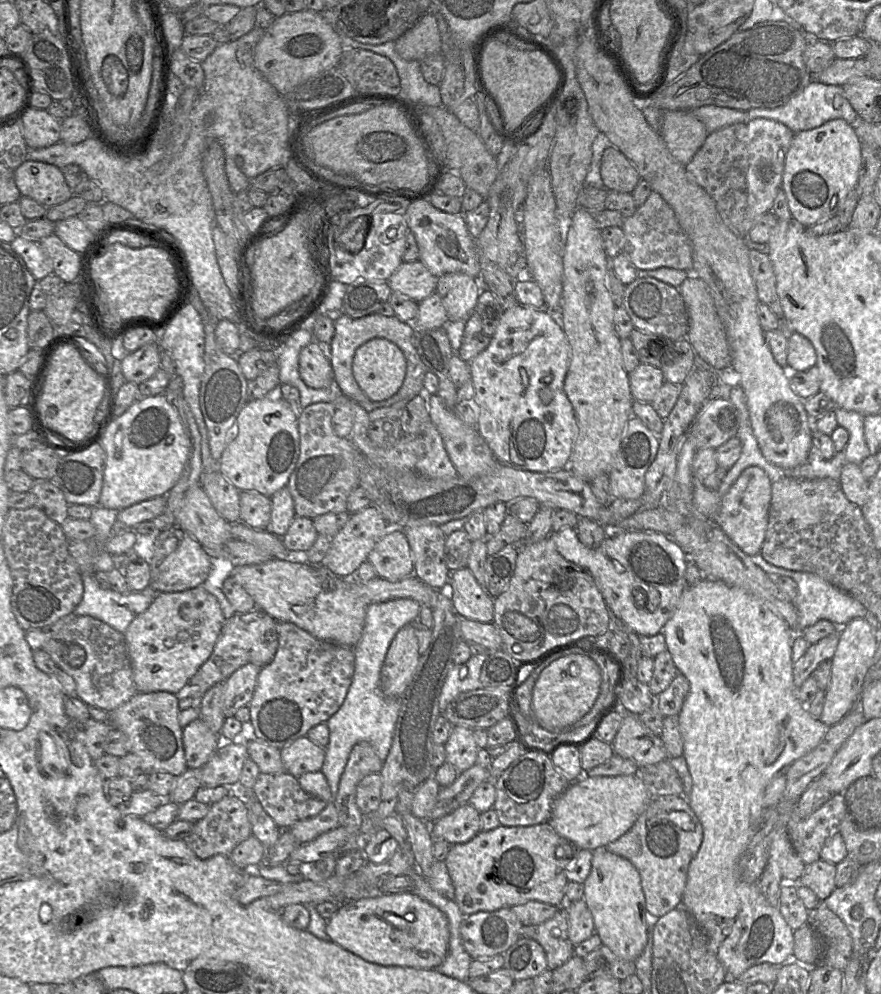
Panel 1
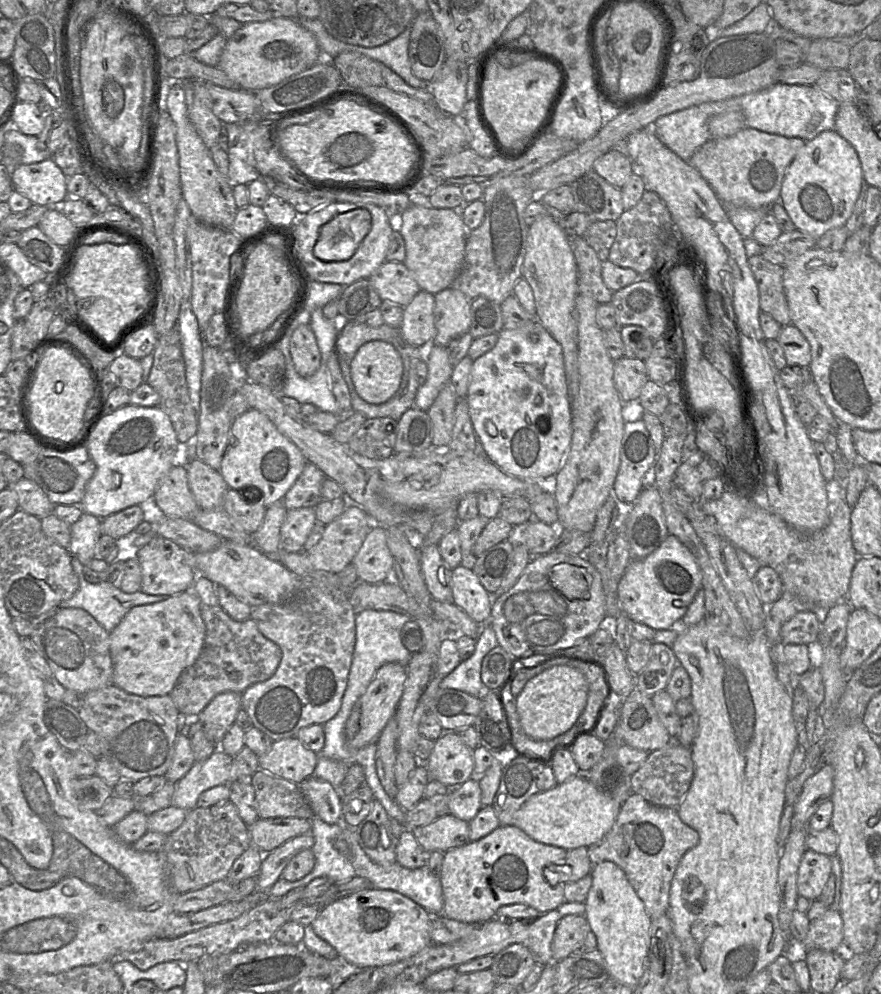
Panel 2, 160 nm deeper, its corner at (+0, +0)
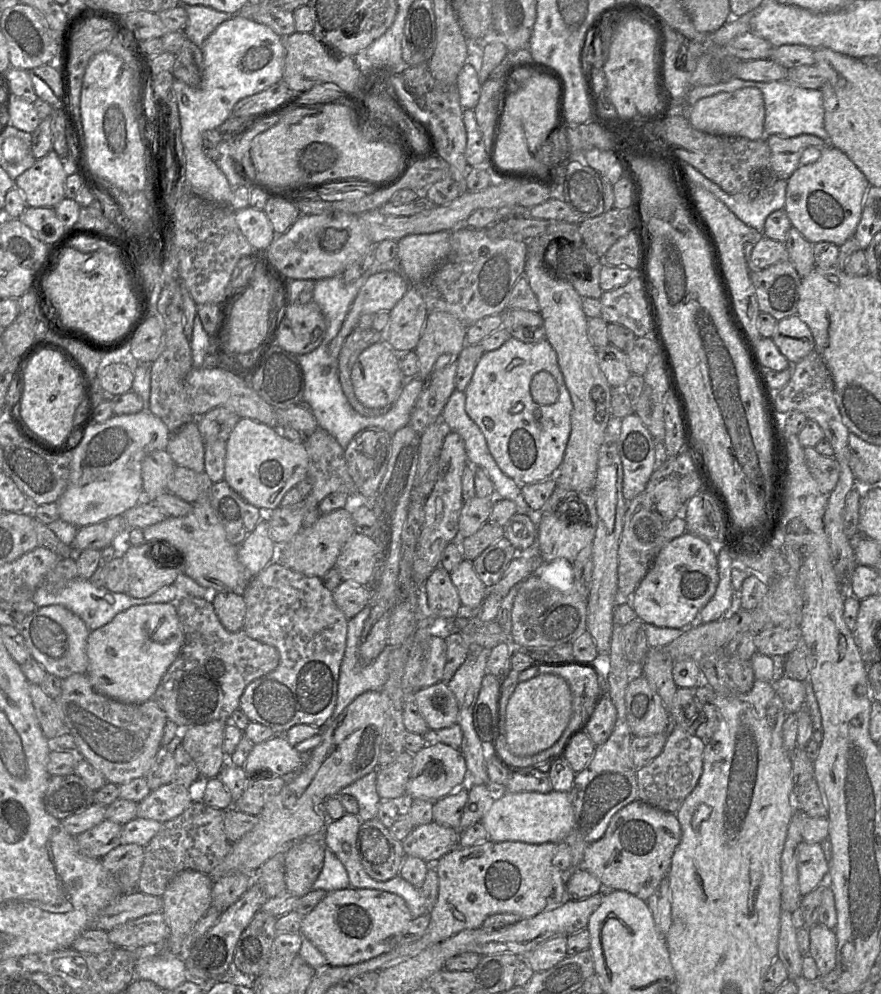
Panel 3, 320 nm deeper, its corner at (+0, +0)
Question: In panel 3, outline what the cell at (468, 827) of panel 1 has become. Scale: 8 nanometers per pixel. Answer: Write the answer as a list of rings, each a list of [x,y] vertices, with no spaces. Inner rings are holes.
[[[432,821],[415,827],[402,845],[407,856],[418,857],[432,865],[458,846],[459,838],[458,829]]]

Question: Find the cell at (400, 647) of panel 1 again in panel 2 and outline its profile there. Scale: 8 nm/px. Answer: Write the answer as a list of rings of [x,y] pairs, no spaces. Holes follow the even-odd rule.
[[[396,662],[386,663],[376,671],[366,692],[354,705],[346,722],[345,734],[349,747],[361,749],[369,744],[377,743],[382,730],[396,714],[407,676],[407,667]]]

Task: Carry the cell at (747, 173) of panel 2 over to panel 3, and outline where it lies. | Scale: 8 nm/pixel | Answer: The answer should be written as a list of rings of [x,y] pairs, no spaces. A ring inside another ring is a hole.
[[[800,134],[792,137],[768,135],[765,139],[770,149],[771,167],[777,178],[783,180],[787,180],[798,167],[818,159],[820,150],[828,143],[820,137],[810,134]]]

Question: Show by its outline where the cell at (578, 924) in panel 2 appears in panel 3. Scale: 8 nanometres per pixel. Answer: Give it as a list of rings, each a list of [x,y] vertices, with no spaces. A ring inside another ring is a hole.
[[[550,938],[521,958],[535,973],[548,970],[567,956],[567,938]]]

